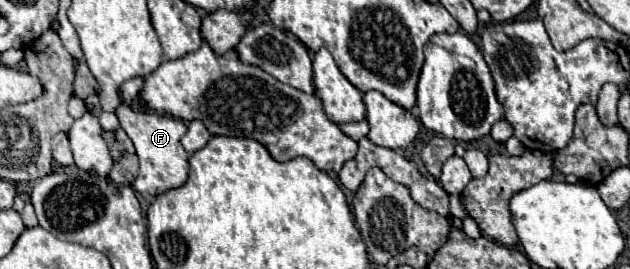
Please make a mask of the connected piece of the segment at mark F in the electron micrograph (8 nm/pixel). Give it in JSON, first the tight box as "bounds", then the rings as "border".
{"bounds":[115,104,189,200],"border":[[[123,104],[115,112],[117,112],[117,118],[121,122],[121,128],[133,140],[139,162],[141,162],[141,170],[133,182],[133,188],[141,196],[151,200],[151,198],[155,198],[167,190],[183,186],[187,180],[189,164],[187,164],[187,152],[181,146],[181,138],[187,132],[187,126],[177,118],[161,116],[155,112],[135,112]]]}

